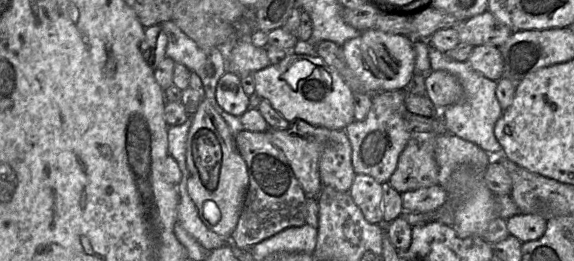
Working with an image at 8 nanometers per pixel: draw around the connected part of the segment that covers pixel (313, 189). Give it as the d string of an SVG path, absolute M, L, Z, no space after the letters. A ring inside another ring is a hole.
M269 129L272 143L282 151L295 177L299 181L306 198L317 199L322 183L319 175L319 159L323 144L307 140L288 130Z

